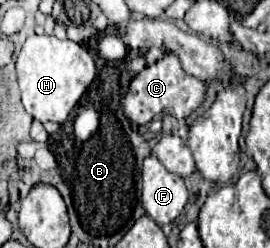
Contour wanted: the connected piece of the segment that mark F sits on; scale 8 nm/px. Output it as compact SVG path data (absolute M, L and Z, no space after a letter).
M146 157L142 166L143 187L140 202L158 225L172 223L184 209L188 191L184 179L166 171L166 167L154 157Z

